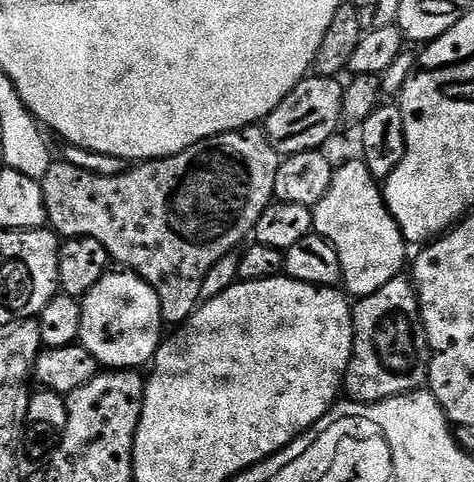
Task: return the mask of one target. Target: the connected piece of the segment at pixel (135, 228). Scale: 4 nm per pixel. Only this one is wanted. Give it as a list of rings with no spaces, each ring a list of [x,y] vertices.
[[[259,127],[219,133],[172,157],[136,164],[116,177],[93,175],[59,159],[41,179],[47,220],[60,238],[97,239],[116,266],[135,273],[157,291],[164,322],[178,327],[199,308],[201,283],[205,275],[209,275],[209,267],[227,253],[238,250],[252,236],[257,219],[261,219],[267,206],[272,204],[273,183],[280,160],[281,154],[271,146],[266,132]]]

